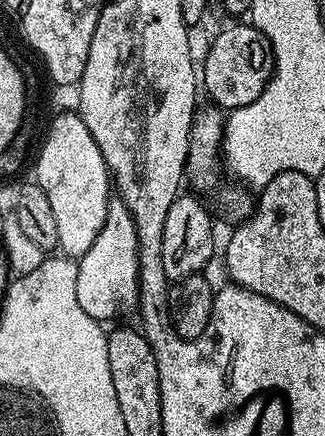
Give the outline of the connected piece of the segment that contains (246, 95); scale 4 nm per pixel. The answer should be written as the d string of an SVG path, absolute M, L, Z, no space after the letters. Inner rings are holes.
M228 23L224 30L212 41L208 54L204 57L204 69L202 65L202 89L209 93L211 104L224 111L231 111L238 107L246 107L262 95L266 83L272 78L274 62L272 60L272 44L266 34L251 23Z

